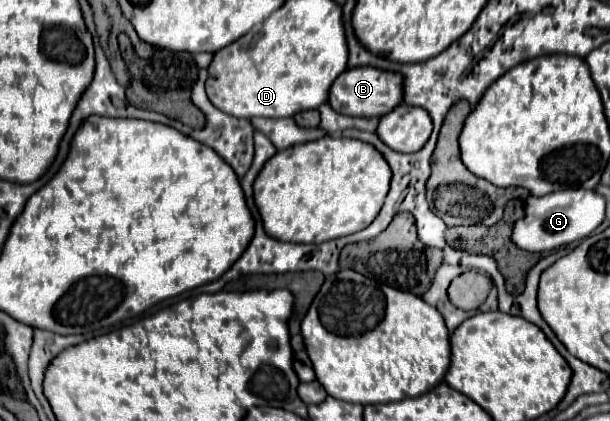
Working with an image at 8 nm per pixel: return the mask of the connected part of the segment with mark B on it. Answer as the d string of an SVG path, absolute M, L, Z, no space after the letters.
M354 67L346 69L336 77L328 91L328 105L342 115L352 117L382 117L402 103L402 77L398 73L382 71L376 67Z

